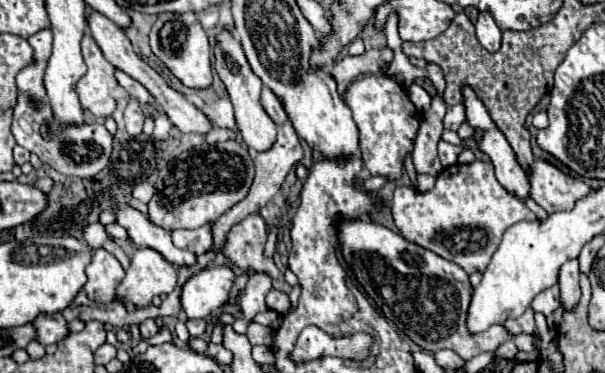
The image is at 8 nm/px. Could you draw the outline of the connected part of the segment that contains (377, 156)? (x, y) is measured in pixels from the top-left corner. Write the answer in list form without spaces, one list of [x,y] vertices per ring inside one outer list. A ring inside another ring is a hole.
[[[380,73],[356,79],[344,93],[344,103],[352,109],[354,121],[360,129],[360,149],[364,167],[372,175],[382,175],[388,181],[402,177],[402,165],[420,127],[420,113],[408,97],[408,91],[400,87],[392,77]]]

